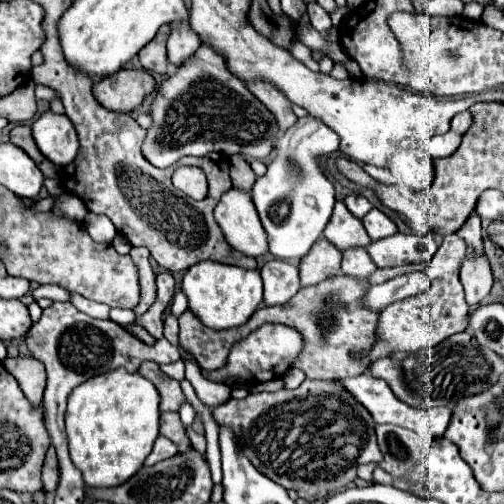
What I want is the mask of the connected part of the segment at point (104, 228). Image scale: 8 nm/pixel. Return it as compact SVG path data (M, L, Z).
M87 214L85 216L85 226L87 226L87 232L93 236L93 240L101 240L101 242L111 242L117 234L113 222L105 216L95 216L95 214Z

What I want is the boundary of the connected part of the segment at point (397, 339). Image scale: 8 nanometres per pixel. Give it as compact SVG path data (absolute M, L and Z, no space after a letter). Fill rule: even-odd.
M457 234L443 236L443 244L439 246L437 254L427 266L427 274L431 278L429 290L425 290L419 296L395 302L381 312L377 326L377 342L369 354L371 360L383 358L385 354L393 354L395 350L417 352L423 348L433 348L441 344L445 338L467 330L469 306L465 302L463 286L459 282L459 270L463 258L465 258L465 242Z

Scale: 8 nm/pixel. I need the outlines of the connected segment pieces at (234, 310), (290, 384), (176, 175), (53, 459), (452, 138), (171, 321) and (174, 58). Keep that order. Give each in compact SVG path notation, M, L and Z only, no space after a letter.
M209 260L191 266L181 286L189 298L189 310L213 330L225 330L245 324L263 302L263 282L257 270L245 270L239 266Z
M290 368L287 375L284 375L284 387L286 389L296 389L305 380L305 374L296 368Z
M181 166L173 172L173 186L183 190L193 200L203 200L207 196L207 180L201 168Z
M53 446L47 450L45 456L45 464L43 464L43 484L45 484L45 492L55 492L57 490L57 482L59 482L59 466L57 466L57 456Z
M447 132L443 136L435 136L425 144L425 152L431 158L445 158L457 150L457 146L461 144L461 138L463 136L457 132Z
M173 314L165 316L165 338L173 344L179 344L177 342L177 318Z
M169 22L171 34L167 40L167 54L171 64L181 64L187 60L201 44L201 38L197 38L197 32L189 26L189 22Z

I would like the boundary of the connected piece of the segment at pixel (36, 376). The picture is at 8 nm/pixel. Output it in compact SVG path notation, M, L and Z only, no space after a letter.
M15 356L15 358L5 358L3 366L9 370L9 374L15 376L29 402L37 406L43 400L43 390L47 384L43 362L33 356Z

